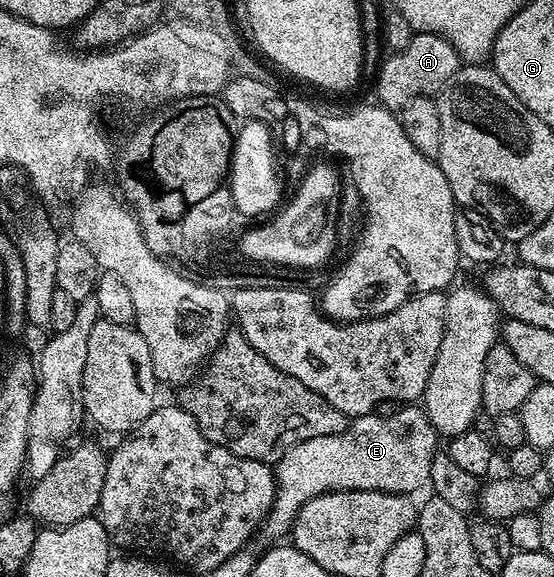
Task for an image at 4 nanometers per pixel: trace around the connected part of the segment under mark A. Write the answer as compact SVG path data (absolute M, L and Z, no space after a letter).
M418 31L407 42L403 50L386 55L375 77L377 83L376 99L390 110L400 110L404 104L417 96L433 96L449 83L451 74L462 67L463 61L458 56L455 46L447 42L445 36L434 32Z

